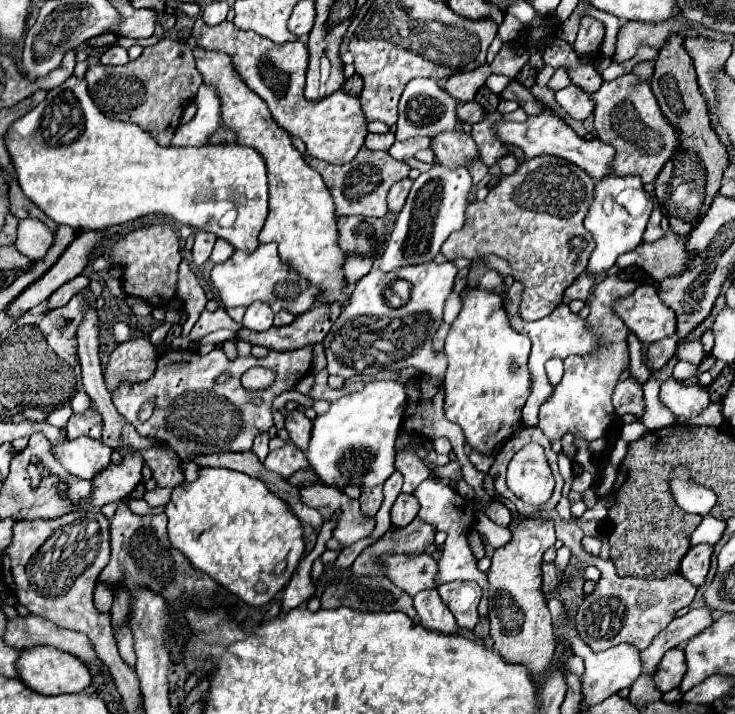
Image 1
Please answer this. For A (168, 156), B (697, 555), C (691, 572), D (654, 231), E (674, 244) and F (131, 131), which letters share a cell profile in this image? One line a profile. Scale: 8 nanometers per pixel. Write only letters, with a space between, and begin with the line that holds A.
A F
B C
D
E

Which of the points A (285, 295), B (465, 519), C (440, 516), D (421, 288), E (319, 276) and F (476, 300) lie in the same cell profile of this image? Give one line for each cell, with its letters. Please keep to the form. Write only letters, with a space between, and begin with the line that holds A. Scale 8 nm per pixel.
A
B C
D
E
F

